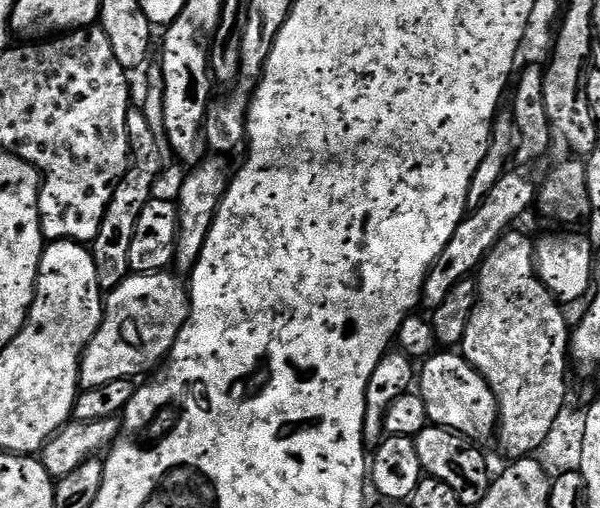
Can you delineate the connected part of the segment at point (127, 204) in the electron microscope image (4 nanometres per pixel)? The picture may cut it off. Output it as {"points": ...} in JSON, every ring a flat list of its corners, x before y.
{"points":[[130,108,127,115,127,135,131,160,129,170,121,176,121,180,113,186,111,203,107,203,107,211,103,215,103,223,99,223,99,235,91,243,95,275,99,279,102,290,112,291,119,283,131,276,131,239,135,239,135,223,139,223,139,215,143,215,143,207,154,196,153,184,161,173,161,145,158,134,151,131,151,123,147,123,144,108]]}

